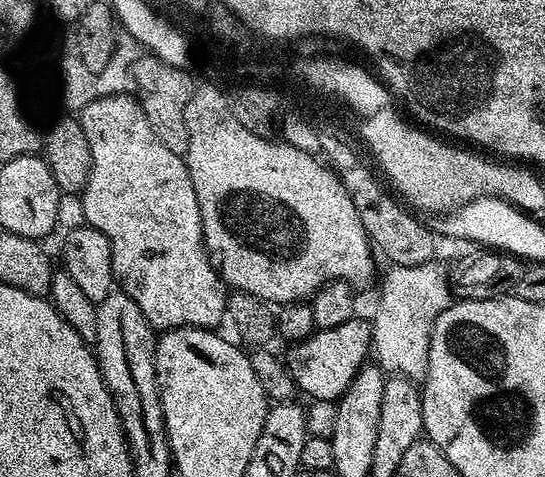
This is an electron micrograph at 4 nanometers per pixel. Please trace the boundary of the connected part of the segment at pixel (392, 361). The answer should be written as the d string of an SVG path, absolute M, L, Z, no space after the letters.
M437 261L423 265L393 265L388 269L381 285L377 312L371 318L371 355L386 372L402 379L421 381L429 374L429 346L435 321L451 302L447 271Z

